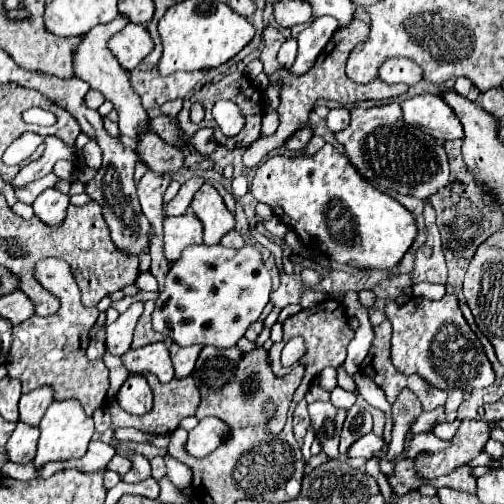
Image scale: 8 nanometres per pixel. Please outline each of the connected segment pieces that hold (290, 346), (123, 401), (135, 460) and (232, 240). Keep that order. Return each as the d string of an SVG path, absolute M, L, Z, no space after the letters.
M294 337L285 345L281 353L281 363L285 367L290 367L305 353L305 343L302 337Z
M139 373L129 375L117 393L117 403L133 415L147 413L151 409L151 401L153 401L153 395L151 395L149 383Z
M129 451L127 453L127 459L131 461L131 469L125 475L125 481L127 483L137 483L137 481L143 481L143 479L147 479L151 475L151 467L145 465L145 457L141 453Z
M233 229L233 231L229 231L227 235L223 235L223 239L221 239L221 245L225 245L225 247L243 247L245 245L245 241L243 241L243 237Z

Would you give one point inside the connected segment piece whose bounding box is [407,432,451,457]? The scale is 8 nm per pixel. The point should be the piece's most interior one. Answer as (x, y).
(428, 441)

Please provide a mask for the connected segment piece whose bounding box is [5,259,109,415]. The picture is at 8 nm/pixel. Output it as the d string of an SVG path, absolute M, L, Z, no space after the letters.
M43 259L35 267L35 277L41 285L61 299L57 315L31 317L13 327L13 347L7 357L9 377L17 377L23 383L23 391L31 391L41 385L55 389L55 399L75 397L85 407L85 413L93 413L105 405L109 389L109 369L101 359L87 359L85 349L89 345L89 329L97 319L95 307L83 307L79 301L79 287L71 275L71 269L61 259Z

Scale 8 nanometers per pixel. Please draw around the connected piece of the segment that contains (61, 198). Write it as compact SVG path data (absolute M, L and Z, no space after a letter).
M48 188L33 203L35 215L41 217L47 225L57 225L65 217L65 209L69 205L69 195L61 193L59 189Z

